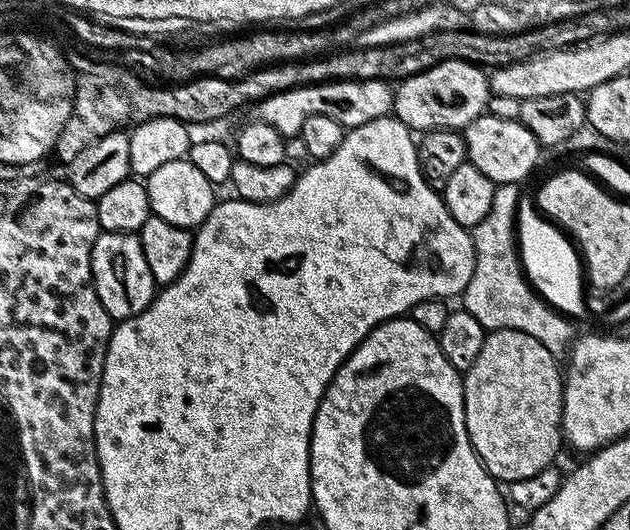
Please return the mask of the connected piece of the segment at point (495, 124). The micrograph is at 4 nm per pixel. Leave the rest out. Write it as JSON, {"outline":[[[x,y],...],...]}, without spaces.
{"outline":[[[490,114],[478,116],[469,127],[462,129],[467,143],[467,159],[477,166],[485,178],[489,178],[496,186],[500,184],[522,185],[523,179],[535,168],[539,160],[541,145],[537,137],[519,120],[497,118]]]}

